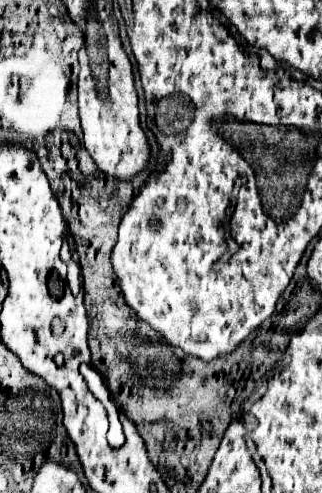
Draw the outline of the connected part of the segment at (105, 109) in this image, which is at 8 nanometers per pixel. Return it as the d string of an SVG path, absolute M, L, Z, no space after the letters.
M111 39L109 45L111 45L113 53L109 55L111 67L109 67L109 85L107 85L109 99L107 99L107 103L103 103L97 95L86 46L83 45L78 53L81 66L77 80L79 119L81 119L85 149L93 157L97 169L105 177L111 177L117 181L131 181L135 175L139 175L141 171L145 171L146 167L148 169L151 165L151 147L149 147L147 137L139 123L137 91L135 91L133 67L129 63L129 57L125 55L123 47L119 45L119 39Z

